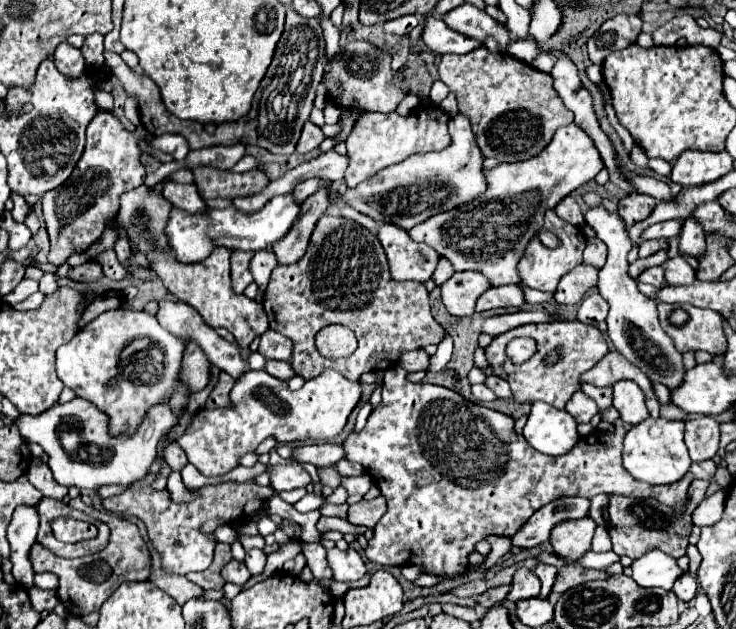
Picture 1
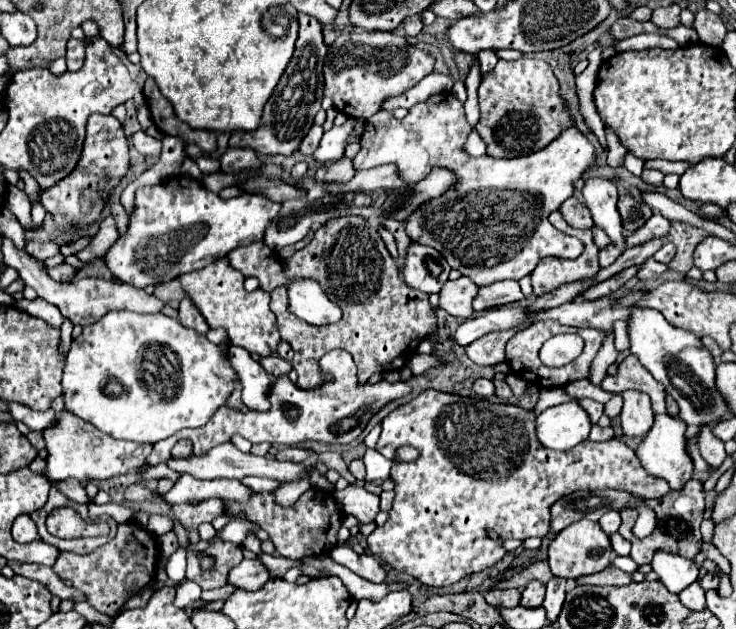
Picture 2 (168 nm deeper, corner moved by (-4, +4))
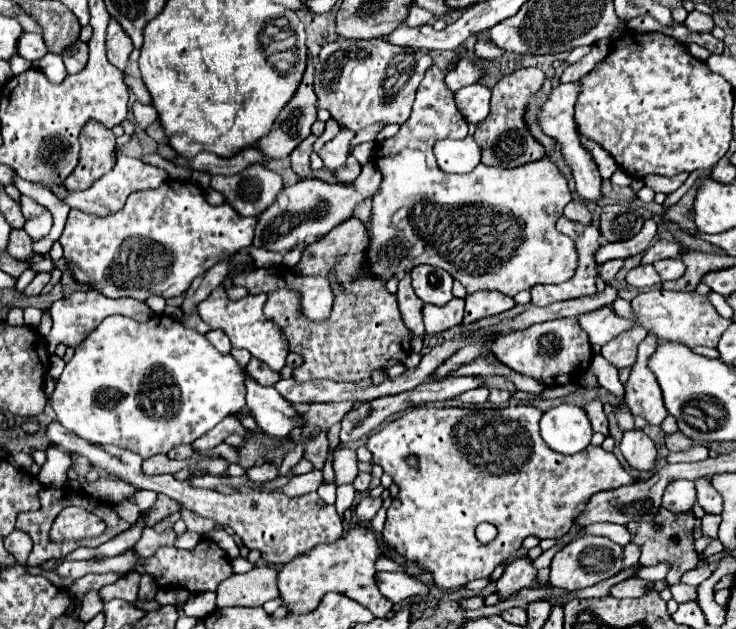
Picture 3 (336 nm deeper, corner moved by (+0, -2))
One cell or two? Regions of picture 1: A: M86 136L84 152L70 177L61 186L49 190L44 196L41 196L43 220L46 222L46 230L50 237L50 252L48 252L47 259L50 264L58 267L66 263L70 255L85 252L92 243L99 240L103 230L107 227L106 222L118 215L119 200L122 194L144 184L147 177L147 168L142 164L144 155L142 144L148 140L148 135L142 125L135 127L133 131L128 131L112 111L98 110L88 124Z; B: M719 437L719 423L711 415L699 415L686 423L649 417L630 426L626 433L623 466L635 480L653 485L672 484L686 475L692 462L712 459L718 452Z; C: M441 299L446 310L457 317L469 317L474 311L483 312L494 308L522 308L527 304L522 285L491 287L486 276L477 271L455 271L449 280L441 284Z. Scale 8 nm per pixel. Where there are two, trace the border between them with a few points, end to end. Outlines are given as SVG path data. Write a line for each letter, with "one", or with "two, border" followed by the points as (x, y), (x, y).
A: one
B: two, border (685, 423), (683, 442), (689, 457), (693, 461)
C: two, border (491, 287), (475, 301), (475, 310)

